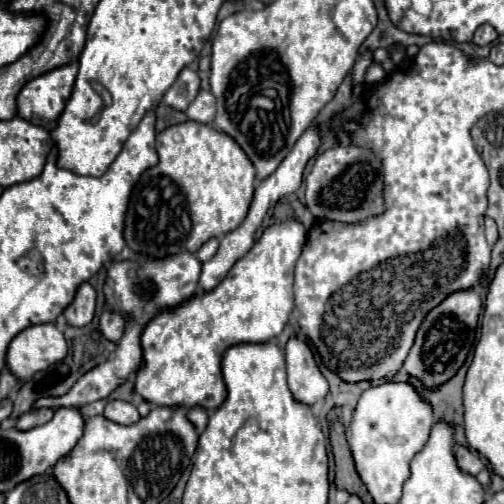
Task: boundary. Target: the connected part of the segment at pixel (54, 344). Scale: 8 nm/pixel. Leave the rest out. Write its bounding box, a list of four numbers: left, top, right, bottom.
[7,324,67,382]

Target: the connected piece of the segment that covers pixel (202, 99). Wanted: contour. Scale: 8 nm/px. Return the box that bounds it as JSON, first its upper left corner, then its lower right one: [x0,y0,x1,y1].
[187,90,215,124]

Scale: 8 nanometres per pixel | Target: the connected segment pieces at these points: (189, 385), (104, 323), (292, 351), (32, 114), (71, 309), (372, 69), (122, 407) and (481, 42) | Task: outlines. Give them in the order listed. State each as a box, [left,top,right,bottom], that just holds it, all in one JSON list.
[[135,220,307,408],[99,310,125,342],[285,338,329,406],[17,62,79,132],[63,282,95,326],[365,62,387,84],[103,400,139,424],[473,24,497,46]]

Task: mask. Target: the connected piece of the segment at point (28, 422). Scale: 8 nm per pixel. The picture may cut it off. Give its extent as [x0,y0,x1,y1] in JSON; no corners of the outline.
[15,408,53,430]

